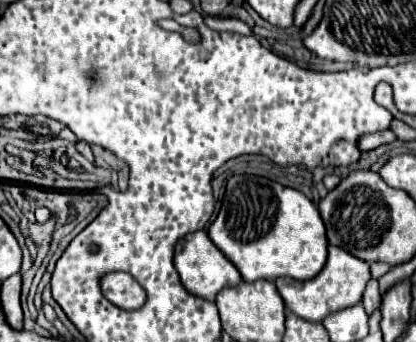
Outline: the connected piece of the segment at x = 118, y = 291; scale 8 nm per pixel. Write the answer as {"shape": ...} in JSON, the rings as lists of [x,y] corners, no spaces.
{"shape":[[[111,272],[101,280],[101,290],[107,300],[125,310],[137,310],[145,304],[145,290],[125,272]]]}

